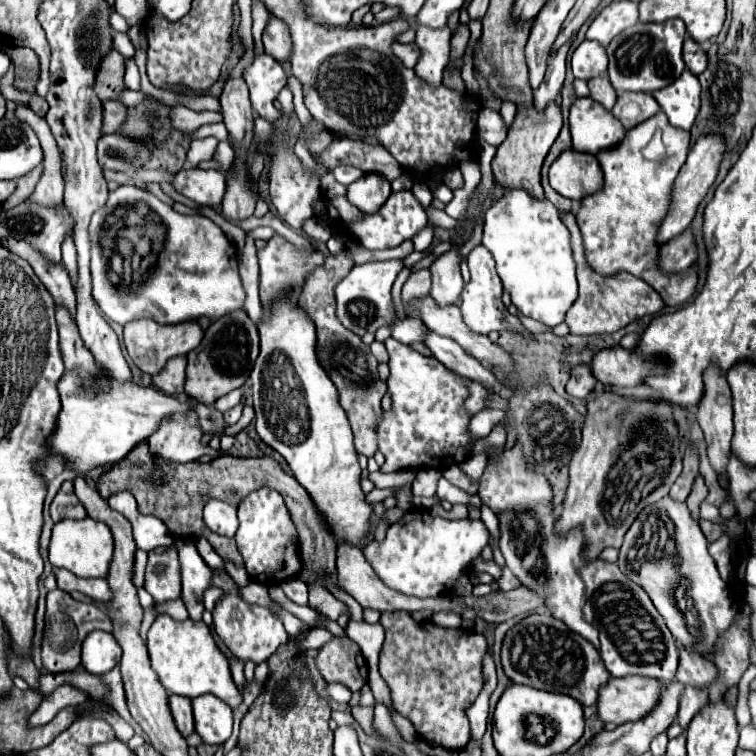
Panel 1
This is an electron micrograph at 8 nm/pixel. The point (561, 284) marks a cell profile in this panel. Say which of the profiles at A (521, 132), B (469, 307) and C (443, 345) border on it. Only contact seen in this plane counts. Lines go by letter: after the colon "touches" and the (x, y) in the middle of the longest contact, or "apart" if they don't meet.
A: touches (527, 192)
B: touches (494, 263)
C: apart

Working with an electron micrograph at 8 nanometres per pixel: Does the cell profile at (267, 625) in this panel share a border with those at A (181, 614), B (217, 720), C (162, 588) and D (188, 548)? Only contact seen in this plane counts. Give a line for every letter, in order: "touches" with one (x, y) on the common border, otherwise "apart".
A: apart
B: apart
C: apart
D: touches (211, 577)

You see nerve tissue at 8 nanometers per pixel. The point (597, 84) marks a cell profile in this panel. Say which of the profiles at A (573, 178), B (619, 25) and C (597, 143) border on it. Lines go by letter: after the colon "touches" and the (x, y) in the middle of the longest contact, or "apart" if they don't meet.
A: apart
B: apart
C: touches (600, 103)

